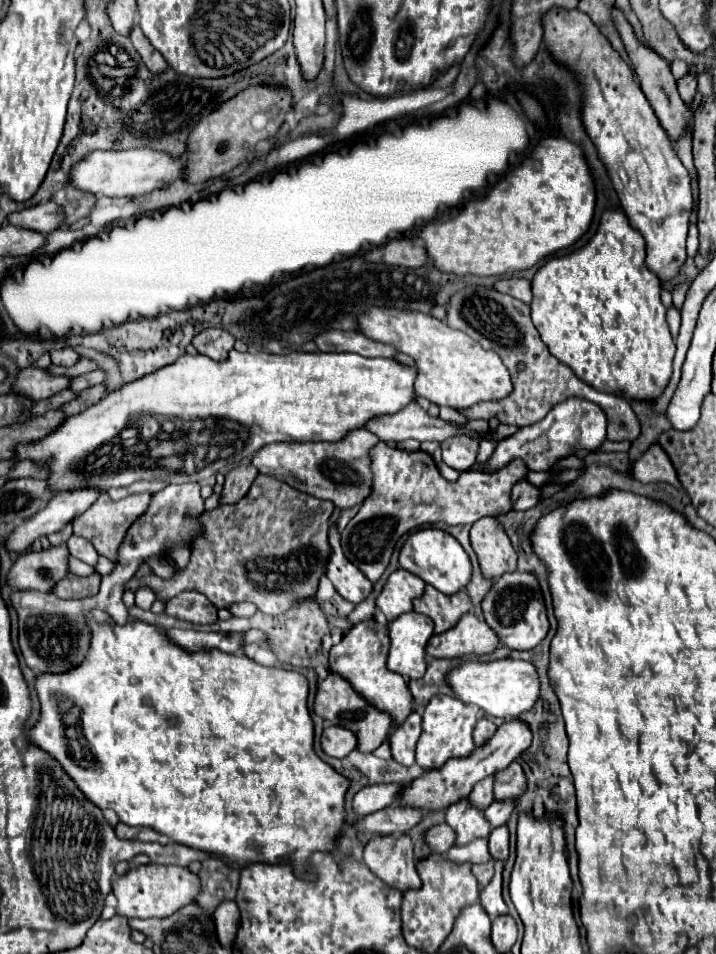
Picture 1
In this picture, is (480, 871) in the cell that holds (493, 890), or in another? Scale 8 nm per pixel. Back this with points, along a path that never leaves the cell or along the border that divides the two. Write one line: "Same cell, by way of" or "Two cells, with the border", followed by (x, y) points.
Two cells, with the border (481, 889), (484, 886), (486, 886), (486, 884), (488, 884), (488, 882), (490, 882), (490, 880), (492, 880), (492, 878), (494, 877), (494, 862)

